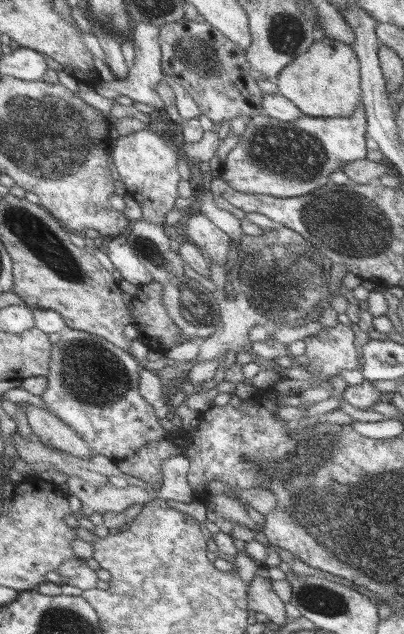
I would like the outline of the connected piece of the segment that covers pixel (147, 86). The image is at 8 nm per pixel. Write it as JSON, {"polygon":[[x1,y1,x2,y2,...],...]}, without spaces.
{"polygon":[[134,23,132,34,134,36,135,58,133,66,129,67,129,72,125,78,116,78,113,81,102,81,95,87,95,92,106,99,117,97,128,97,134,102,143,103,154,110,160,111,166,109,162,99,158,97,157,85,163,81,163,71,161,68,161,47,159,46,159,29,160,27,151,23]]}

